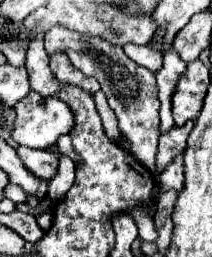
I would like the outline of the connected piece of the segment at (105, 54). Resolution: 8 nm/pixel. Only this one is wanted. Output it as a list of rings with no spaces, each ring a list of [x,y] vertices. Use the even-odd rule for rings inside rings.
[[[51,26],[45,36],[47,54],[67,54],[71,64],[79,68],[83,74],[97,78],[103,94],[107,96],[109,106],[117,114],[121,134],[131,142],[131,154],[143,164],[149,172],[157,172],[155,156],[159,142],[159,98],[157,98],[157,82],[155,74],[141,64],[135,64],[129,56],[125,56],[121,46],[107,44],[107,40],[99,40],[99,36],[79,36],[79,32],[71,32],[63,26]]]

